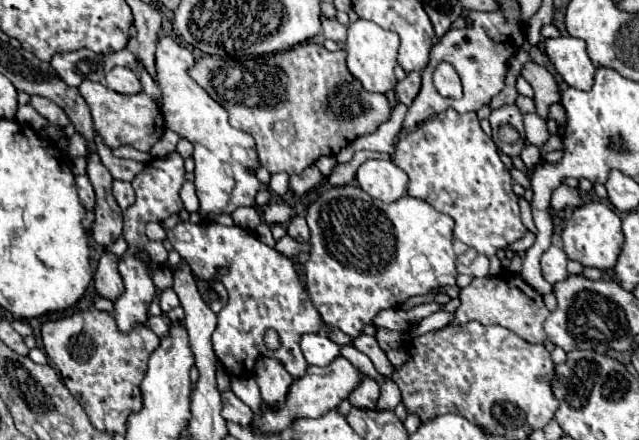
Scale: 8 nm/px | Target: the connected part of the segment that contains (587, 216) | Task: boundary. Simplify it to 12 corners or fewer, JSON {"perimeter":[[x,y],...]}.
{"perimeter":[[593,200],[563,234],[569,260],[609,270],[623,244],[621,218]]}

